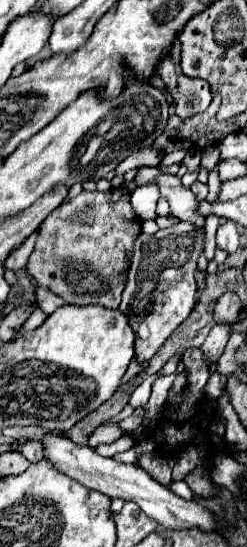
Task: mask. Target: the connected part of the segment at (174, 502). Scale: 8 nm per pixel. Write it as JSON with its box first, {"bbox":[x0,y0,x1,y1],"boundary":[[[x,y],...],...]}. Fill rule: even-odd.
{"bbox":[40,433,218,531],"boundary":[[[46,433],[40,439],[40,445],[44,449],[44,459],[52,463],[58,471],[66,473],[68,477],[76,479],[78,483],[98,489],[108,497],[122,497],[126,501],[134,501],[140,505],[140,509],[158,521],[164,529],[186,529],[186,527],[198,527],[202,531],[218,531],[216,517],[202,507],[198,501],[186,501],[170,491],[170,487],[160,485],[156,479],[152,479],[142,467],[138,465],[124,465],[116,463],[114,459],[106,459],[96,455],[96,451],[88,445],[78,445],[72,439],[56,433]]]}

